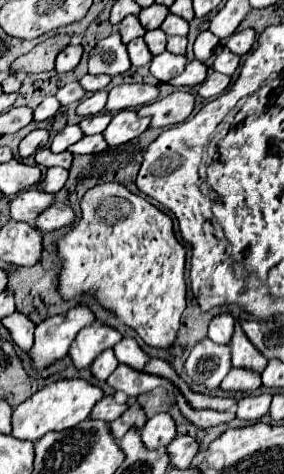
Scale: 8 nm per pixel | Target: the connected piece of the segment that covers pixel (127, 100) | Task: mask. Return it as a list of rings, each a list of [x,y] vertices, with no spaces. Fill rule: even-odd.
[[[119,84],[109,90],[107,112],[119,112],[125,108],[137,108],[153,102],[159,96],[159,88],[153,84]]]

